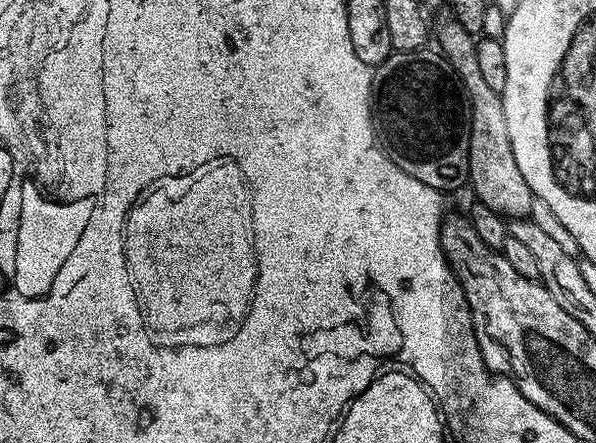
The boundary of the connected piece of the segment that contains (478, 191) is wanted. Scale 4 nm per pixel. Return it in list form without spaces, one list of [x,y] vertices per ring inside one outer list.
[[[446,18],[439,25],[434,25],[433,40],[437,45],[438,51],[453,66],[453,70],[461,78],[463,89],[467,92],[467,98],[471,101],[471,125],[469,126],[469,188],[475,191],[474,199],[478,203],[489,206],[497,210],[504,218],[527,218],[531,214],[531,201],[533,199],[529,190],[529,182],[525,182],[521,169],[517,166],[517,158],[513,158],[513,142],[509,142],[509,130],[505,127],[505,106],[500,93],[487,85],[485,77],[477,63],[477,40],[470,36],[454,18]]]

